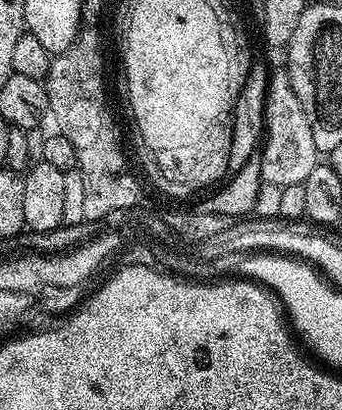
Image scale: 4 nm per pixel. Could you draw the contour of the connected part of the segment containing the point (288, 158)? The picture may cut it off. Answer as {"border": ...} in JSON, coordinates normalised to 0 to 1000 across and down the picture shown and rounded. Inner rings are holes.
{"border":[[[827,159],[789,176],[775,234],[775,337],[757,380],[766,444],[816,456],[889,449],[898,427],[933,398],[909,305],[886,273],[874,237],[851,212],[842,166]]]}

